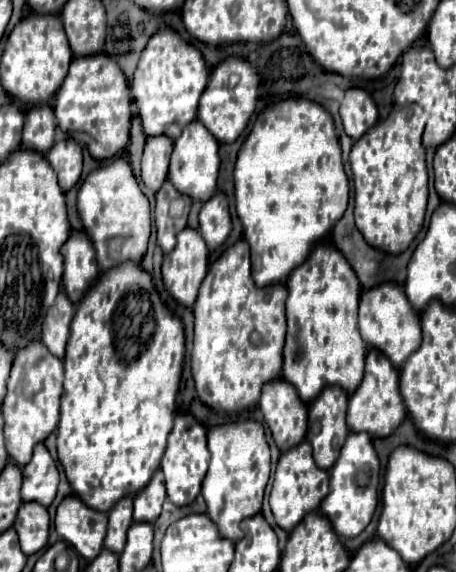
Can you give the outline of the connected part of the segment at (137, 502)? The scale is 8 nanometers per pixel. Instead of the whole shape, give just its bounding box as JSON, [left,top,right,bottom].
[134,469,166,523]

